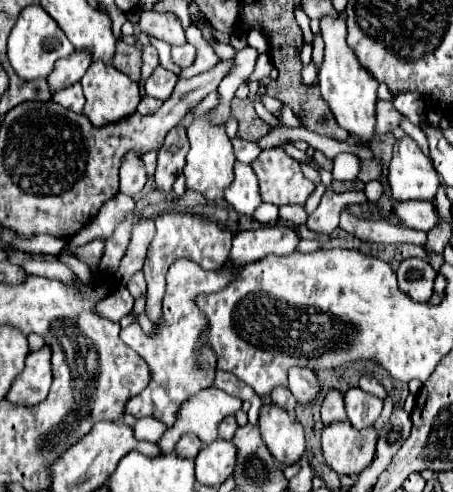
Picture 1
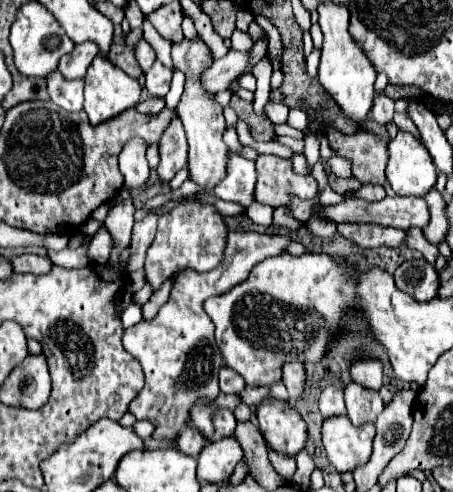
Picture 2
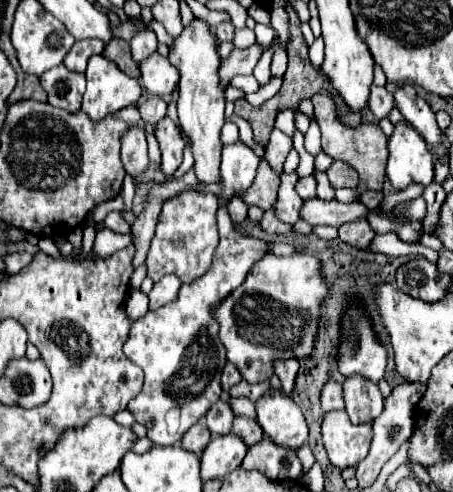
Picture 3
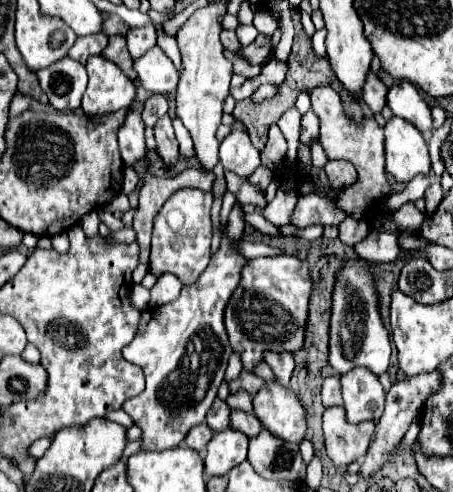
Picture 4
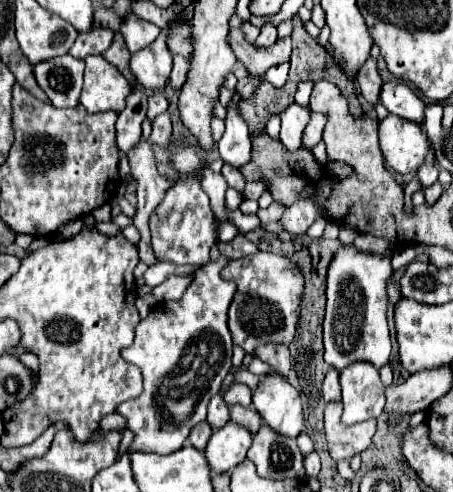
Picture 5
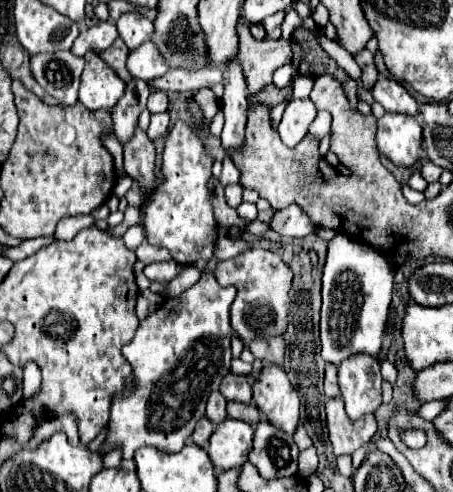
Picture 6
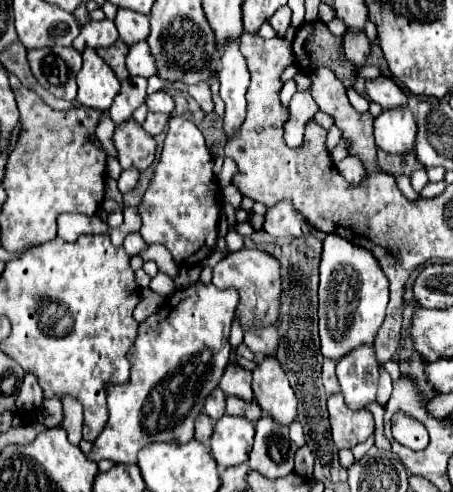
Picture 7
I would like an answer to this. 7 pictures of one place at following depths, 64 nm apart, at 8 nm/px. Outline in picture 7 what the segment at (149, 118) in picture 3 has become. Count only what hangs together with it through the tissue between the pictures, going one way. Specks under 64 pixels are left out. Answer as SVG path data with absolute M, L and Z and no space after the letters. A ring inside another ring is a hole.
M154 92L152 96L148 96L148 100L146 100L146 106L148 106L148 110L150 112L162 112L162 114L172 114L174 112L174 100L172 100L172 96L168 94L168 92Z

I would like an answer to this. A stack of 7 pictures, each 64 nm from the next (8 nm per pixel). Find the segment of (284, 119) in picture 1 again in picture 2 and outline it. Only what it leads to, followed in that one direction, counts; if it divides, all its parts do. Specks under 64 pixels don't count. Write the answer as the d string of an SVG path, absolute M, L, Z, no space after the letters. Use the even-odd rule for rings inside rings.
M292 110L290 118L288 118L288 126L298 128L298 130L306 130L308 128L308 116L304 110Z

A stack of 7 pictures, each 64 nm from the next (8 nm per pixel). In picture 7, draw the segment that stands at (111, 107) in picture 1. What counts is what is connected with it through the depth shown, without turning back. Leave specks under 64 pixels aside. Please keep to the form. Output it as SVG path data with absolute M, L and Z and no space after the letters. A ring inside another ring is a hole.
M86 48L82 52L82 58L84 62L76 80L78 82L76 100L82 106L104 112L112 106L112 100L120 90L120 82L108 68L108 64L104 64L104 60L100 60L100 56L92 48Z

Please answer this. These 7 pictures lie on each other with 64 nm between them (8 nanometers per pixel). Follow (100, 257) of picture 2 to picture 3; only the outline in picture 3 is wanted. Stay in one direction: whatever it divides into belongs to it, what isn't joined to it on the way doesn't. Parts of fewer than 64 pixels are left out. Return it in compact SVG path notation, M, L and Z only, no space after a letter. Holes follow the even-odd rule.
M100 228L96 234L96 242L94 242L94 250L102 256L108 256L110 252L116 252L124 246L128 246L132 242L132 234L116 234L108 228Z

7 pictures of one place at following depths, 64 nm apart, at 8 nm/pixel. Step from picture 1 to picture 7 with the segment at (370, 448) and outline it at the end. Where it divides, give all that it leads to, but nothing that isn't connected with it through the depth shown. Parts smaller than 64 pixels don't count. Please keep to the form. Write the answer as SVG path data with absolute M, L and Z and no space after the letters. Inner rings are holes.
M332 394L328 398L328 412L330 412L330 426L332 426L332 440L334 444L338 446L338 450L342 448L352 448L360 442L364 442L372 432L374 432L374 418L368 410L364 412L352 412L346 404L344 404L344 398L338 394Z

